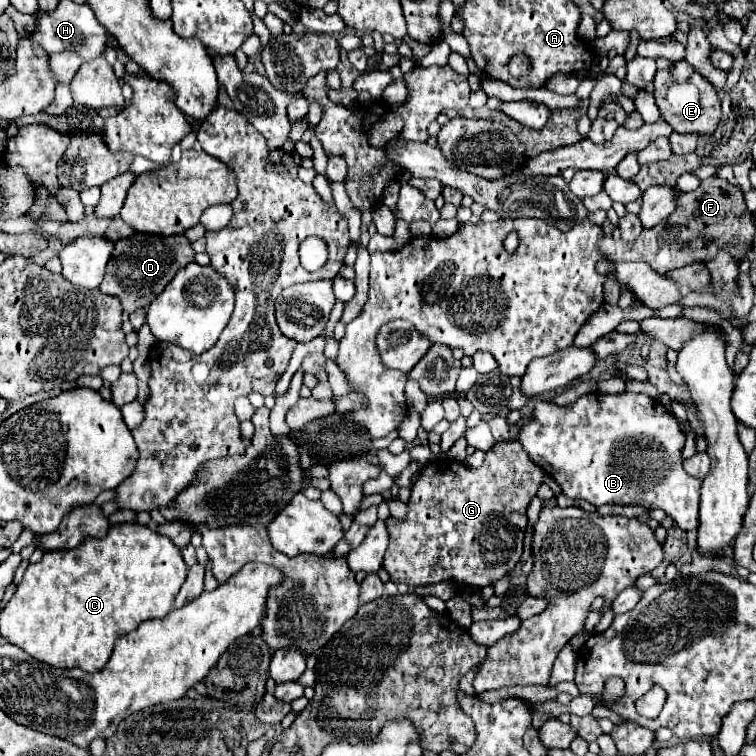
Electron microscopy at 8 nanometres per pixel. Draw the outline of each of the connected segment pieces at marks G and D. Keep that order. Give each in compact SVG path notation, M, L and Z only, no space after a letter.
M518 440L494 444L476 470L448 458L430 462L412 486L406 520L386 520L390 546L384 554L384 568L390 580L408 586L454 582L470 588L500 580L522 556L526 508L542 482L544 470L530 460Z
M182 234L178 236L140 236L140 238L130 238L128 242L120 240L108 262L106 278L100 290L104 294L118 296L124 306L124 312L130 314L138 308L148 306L164 290L164 286L174 278L174 274L194 260L194 256L196 252L192 250L186 236Z

